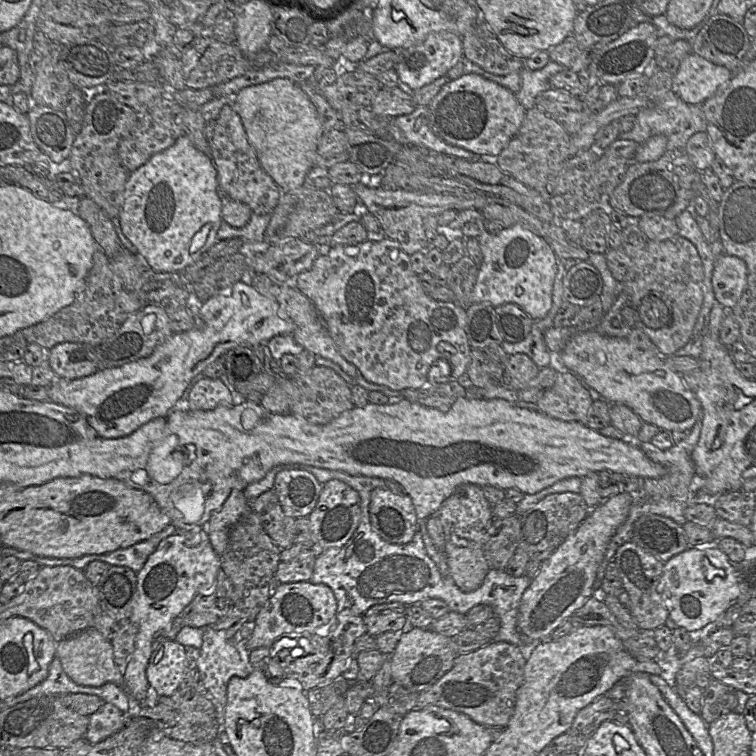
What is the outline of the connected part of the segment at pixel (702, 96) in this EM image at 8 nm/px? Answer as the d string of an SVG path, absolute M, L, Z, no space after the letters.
M691 52L681 62L673 78L672 90L688 104L703 104L732 78L726 67Z

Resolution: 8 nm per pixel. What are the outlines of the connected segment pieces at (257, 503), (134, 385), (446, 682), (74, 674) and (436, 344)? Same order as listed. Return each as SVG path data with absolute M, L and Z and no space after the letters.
M269 490L251 502L251 509L271 539L284 550L294 545L295 519L283 511L274 490Z
M238 281L226 292L220 292L203 303L198 314L194 315L194 327L191 330L174 333L150 356L119 367L99 369L94 374L79 379L57 377L47 387L48 400L79 411L103 438L125 437L150 420L168 414L180 404L180 399L185 396L185 390L191 380L230 348L250 347L255 343L266 345L274 336L292 335L294 330L295 324L287 313L279 308L276 300L261 295L252 285Z
M508 642L487 645L460 654L454 665L429 689L418 694L416 708L438 706L461 712L485 727L505 728L513 715L516 693L523 682L527 656L524 649Z
M90 628L56 642L56 656L67 676L82 686L98 687L112 682L122 688L123 668L116 665L112 642L97 630Z
M385 237L380 241L366 240L359 244L331 246L326 255L317 256L309 270L297 275L293 284L312 301L339 353L353 364L367 381L395 391L434 387L435 384L427 383L427 374L434 361L438 359L445 359L450 363L452 381L456 381L466 373L471 359L471 347L466 335L466 308L457 303L437 301L425 293L419 283L418 275L412 270L410 256L402 249L399 242Z

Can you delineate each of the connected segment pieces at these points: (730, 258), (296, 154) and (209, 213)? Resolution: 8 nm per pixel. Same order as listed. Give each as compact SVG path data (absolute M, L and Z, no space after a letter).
M728 254L717 258L712 274L716 304L727 310L733 308L746 288L747 277L748 269L741 258Z
M276 78L248 86L236 94L233 108L241 118L260 165L280 187L282 193L302 187L308 171L315 166L317 145L324 130L315 106L301 87L288 78Z
M186 135L180 136L173 145L167 149L151 156L146 163L130 172L125 184L123 204L119 212L120 227L123 235L136 249L138 256L145 259L147 265L157 272L181 272L187 266L195 263L218 241L217 231L221 224L221 208L223 205L223 196L219 192L217 182L217 171L210 156L199 151Z

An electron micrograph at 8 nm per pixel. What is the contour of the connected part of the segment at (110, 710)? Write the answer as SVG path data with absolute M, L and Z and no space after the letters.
M104 703L89 716L85 738L93 745L117 733L126 725L126 714L111 703Z

